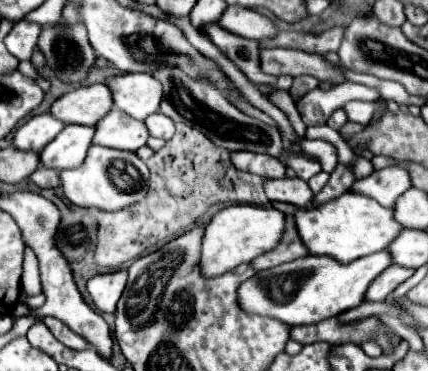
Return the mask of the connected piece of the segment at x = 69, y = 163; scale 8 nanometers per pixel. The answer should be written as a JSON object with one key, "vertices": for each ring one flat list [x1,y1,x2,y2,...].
{"vertices":[[65,126,59,136,55,136,55,140,51,140,43,152,39,152,41,164,59,172,77,168,85,160,93,132,93,126]]}

